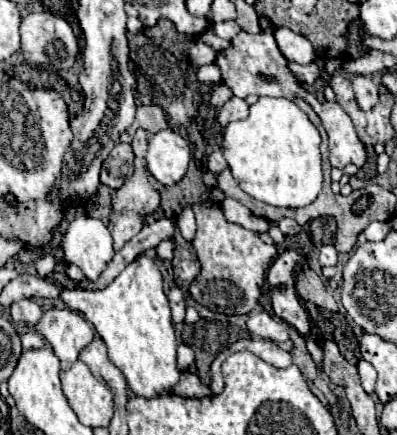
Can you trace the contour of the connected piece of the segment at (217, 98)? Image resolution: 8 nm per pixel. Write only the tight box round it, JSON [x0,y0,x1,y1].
[210,83,232,109]

